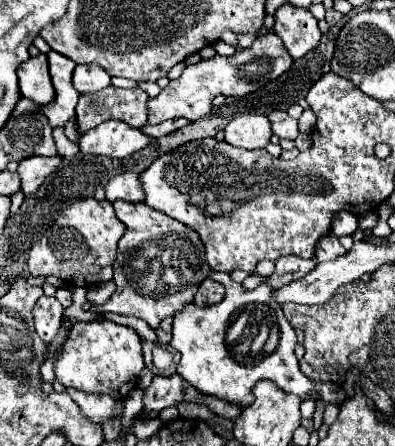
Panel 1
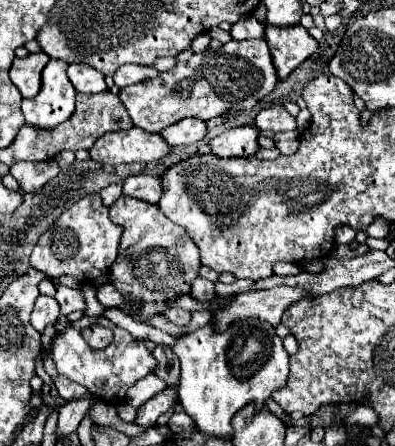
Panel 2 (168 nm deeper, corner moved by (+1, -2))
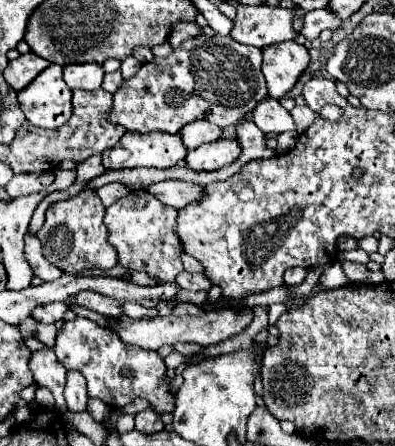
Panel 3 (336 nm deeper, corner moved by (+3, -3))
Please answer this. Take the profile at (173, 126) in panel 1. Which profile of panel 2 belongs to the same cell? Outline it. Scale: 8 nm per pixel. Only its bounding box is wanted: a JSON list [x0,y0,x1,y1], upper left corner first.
[159,118,207,146]

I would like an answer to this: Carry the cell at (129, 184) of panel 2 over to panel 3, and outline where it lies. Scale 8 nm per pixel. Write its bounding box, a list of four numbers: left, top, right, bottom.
[147,181,205,209]

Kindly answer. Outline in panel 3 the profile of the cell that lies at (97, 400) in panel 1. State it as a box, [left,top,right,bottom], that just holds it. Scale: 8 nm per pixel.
[29,349,67,411]

